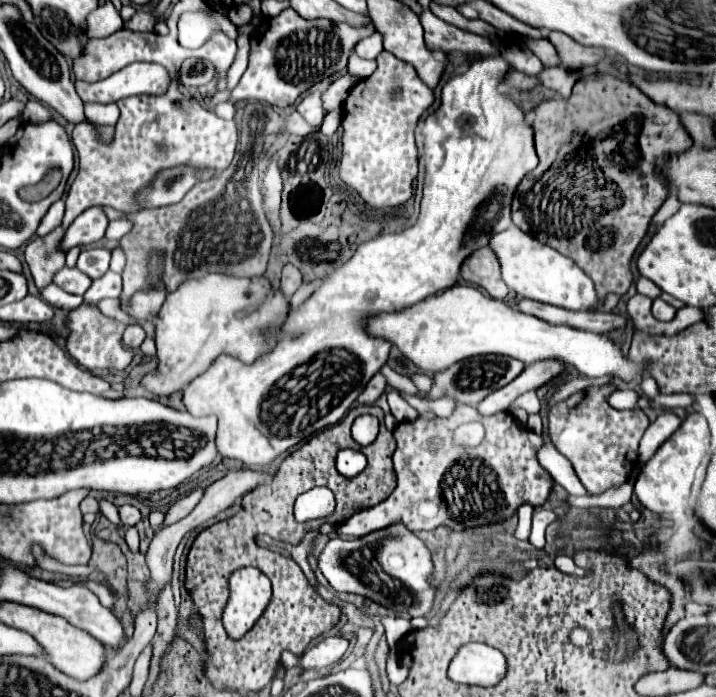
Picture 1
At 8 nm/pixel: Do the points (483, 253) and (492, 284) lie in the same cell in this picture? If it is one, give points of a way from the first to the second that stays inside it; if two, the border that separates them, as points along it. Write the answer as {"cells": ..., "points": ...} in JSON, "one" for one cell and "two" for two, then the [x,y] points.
{"cells":"one","points":[[489,269]]}

